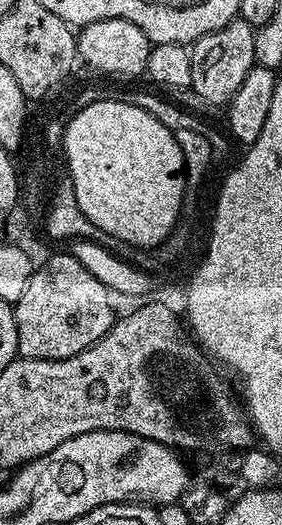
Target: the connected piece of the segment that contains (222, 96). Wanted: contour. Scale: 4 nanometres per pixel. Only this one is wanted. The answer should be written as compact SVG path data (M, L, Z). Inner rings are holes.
M237 17L222 25L222 29L191 44L190 90L203 96L204 100L227 105L234 93L238 93L242 81L246 81L246 73L250 73L250 69L257 66L254 53L256 32L257 28L251 27L245 19Z

